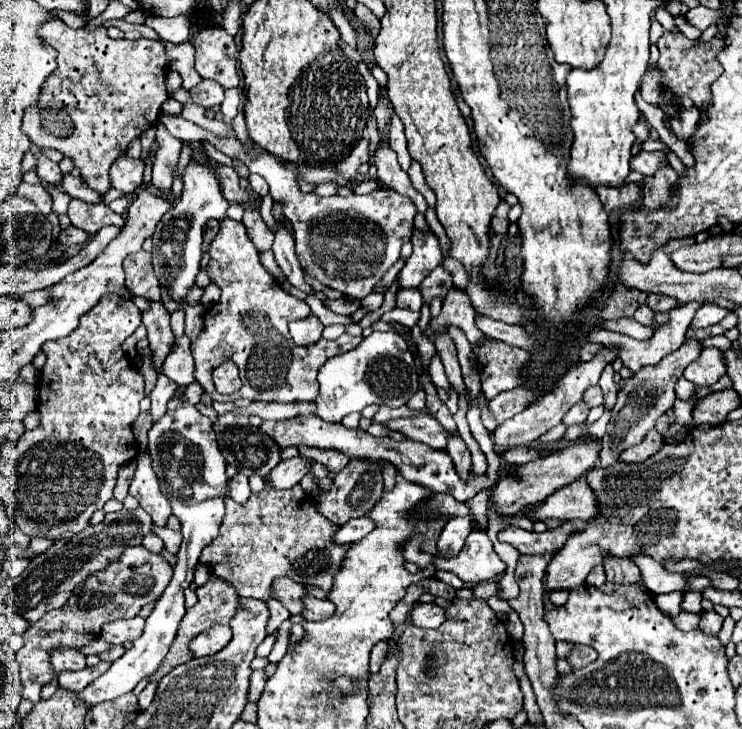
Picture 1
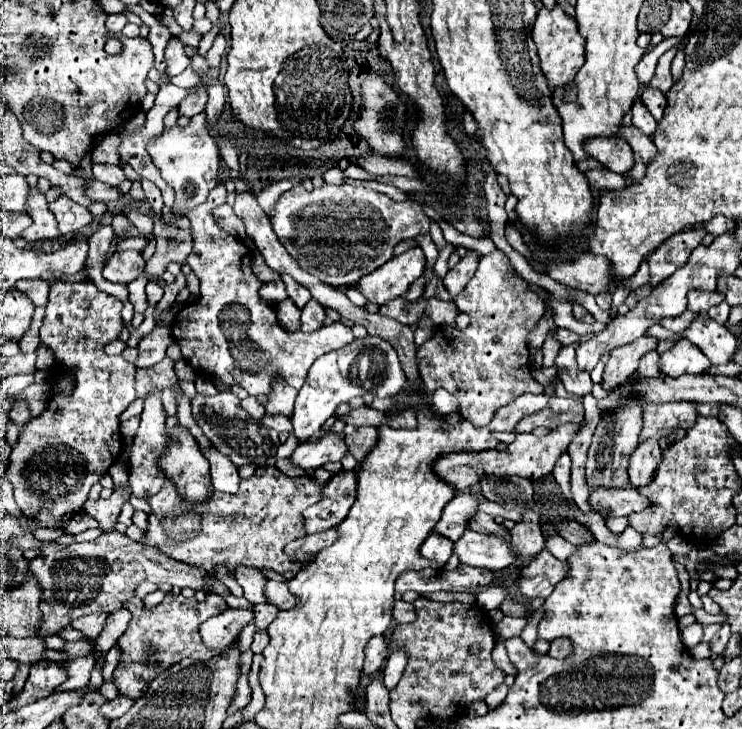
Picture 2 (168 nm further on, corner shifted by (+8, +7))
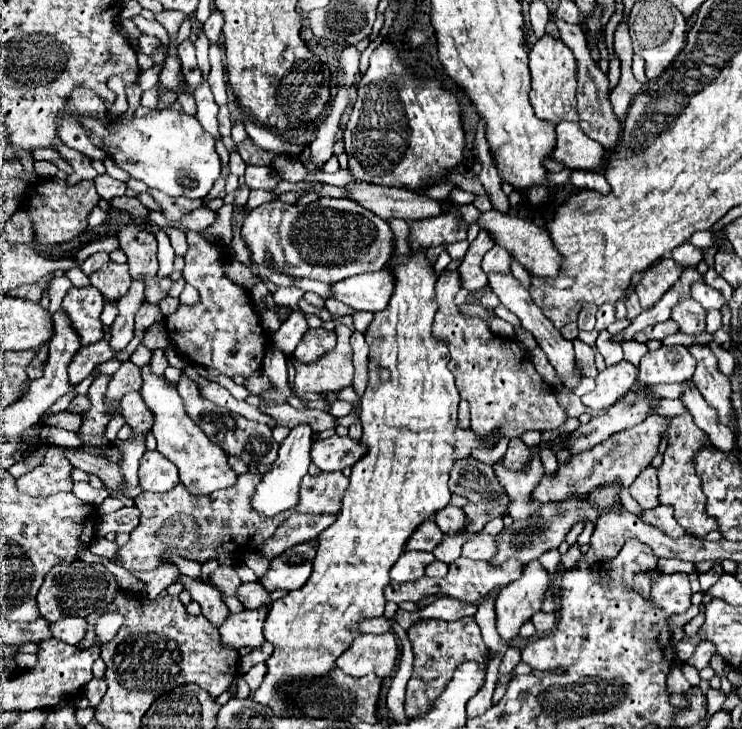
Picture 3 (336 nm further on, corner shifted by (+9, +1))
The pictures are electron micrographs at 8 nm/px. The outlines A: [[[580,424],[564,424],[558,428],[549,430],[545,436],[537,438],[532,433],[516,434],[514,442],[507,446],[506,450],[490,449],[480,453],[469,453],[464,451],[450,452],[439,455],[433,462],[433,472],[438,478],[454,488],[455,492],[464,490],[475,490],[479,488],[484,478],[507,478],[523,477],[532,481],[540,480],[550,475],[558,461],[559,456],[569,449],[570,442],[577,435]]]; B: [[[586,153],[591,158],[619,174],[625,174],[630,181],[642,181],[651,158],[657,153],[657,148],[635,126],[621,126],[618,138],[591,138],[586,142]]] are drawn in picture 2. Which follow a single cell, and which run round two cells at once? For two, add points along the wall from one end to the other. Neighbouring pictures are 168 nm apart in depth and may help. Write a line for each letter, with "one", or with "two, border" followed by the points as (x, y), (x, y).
A: one
B: two, border (618, 137), (621, 137), (627, 143), (633, 153), (634, 162), (628, 175)

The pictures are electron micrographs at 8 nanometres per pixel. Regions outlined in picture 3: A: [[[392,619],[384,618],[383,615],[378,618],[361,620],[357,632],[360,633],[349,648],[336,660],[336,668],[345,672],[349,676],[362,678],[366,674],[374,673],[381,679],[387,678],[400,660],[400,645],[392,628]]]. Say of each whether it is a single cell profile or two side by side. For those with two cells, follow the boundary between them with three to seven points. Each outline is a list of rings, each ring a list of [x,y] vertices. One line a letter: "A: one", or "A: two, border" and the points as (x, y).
A: two, border (390, 631), (377, 634), (363, 633), (360, 635)

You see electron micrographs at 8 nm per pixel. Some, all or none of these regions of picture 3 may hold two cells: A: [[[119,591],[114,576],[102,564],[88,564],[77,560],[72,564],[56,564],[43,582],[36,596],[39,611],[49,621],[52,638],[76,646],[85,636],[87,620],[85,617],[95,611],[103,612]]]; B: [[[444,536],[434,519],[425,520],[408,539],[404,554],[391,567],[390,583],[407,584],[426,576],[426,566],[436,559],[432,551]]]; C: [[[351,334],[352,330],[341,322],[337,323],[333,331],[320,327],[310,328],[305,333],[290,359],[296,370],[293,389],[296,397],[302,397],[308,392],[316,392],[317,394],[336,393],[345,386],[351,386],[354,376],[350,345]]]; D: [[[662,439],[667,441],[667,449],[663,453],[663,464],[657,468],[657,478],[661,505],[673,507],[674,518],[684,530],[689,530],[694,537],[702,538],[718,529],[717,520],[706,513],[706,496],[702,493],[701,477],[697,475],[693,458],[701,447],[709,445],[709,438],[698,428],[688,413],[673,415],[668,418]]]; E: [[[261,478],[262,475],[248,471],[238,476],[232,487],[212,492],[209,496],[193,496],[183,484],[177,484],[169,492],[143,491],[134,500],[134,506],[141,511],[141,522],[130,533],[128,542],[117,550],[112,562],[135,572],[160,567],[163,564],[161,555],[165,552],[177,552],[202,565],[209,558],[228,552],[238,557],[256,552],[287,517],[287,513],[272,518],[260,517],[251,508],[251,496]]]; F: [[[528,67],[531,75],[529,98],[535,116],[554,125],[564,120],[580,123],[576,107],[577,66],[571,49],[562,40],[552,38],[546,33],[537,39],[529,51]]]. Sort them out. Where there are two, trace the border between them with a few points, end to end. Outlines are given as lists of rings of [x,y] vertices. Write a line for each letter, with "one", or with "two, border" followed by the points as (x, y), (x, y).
A: two, border (84, 618), (69, 615), (50, 623)
B: two, border (404, 552), (409, 550), (431, 552)
C: two, border (334, 330), (336, 343), (317, 359), (305, 363), (294, 356), (292, 357)
D: one
E: one
F: one

